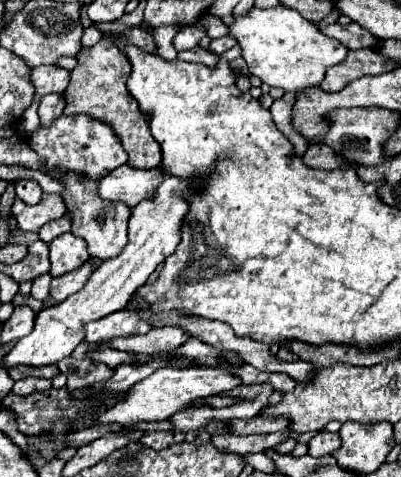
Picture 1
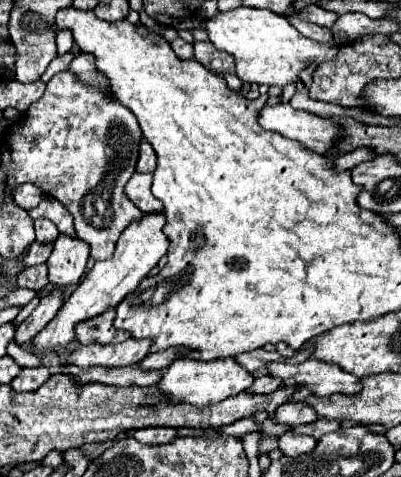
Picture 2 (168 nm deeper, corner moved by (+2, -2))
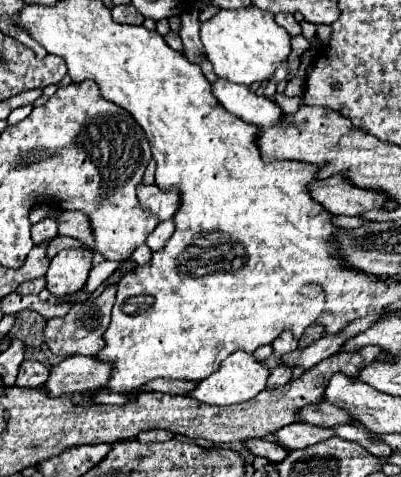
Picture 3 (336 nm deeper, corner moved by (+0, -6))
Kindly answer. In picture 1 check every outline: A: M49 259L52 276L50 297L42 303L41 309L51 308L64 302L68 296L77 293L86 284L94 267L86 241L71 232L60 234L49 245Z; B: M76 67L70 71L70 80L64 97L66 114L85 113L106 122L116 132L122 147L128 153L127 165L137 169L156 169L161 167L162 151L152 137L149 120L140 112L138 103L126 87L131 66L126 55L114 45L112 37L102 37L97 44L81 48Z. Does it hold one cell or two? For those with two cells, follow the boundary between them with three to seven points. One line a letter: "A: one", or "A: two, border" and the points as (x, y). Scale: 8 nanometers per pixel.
A: two, border (89, 260), (80, 267), (68, 273), (58, 275), (53, 279)
B: one

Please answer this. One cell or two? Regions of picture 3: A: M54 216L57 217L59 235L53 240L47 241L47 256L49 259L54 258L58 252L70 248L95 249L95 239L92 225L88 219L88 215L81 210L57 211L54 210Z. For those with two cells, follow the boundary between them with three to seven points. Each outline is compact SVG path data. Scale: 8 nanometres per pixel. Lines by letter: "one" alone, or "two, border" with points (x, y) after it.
A: two, border (59, 235), (67, 235), (79, 239), (87, 248)

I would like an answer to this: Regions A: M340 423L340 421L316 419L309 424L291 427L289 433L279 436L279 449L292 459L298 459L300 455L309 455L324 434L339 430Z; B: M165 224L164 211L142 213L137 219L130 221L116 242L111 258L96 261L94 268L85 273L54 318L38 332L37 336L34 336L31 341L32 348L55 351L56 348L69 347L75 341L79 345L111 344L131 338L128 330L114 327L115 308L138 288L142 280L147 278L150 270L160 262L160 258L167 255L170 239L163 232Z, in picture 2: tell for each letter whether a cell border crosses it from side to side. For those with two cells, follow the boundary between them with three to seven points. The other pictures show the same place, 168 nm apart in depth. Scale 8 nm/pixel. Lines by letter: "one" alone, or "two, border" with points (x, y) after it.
A: two, border (288, 433), (309, 434), (317, 440)
B: two, border (114, 309), (109, 308), (99, 315), (79, 323), (74, 328), (74, 335), (77, 340)

